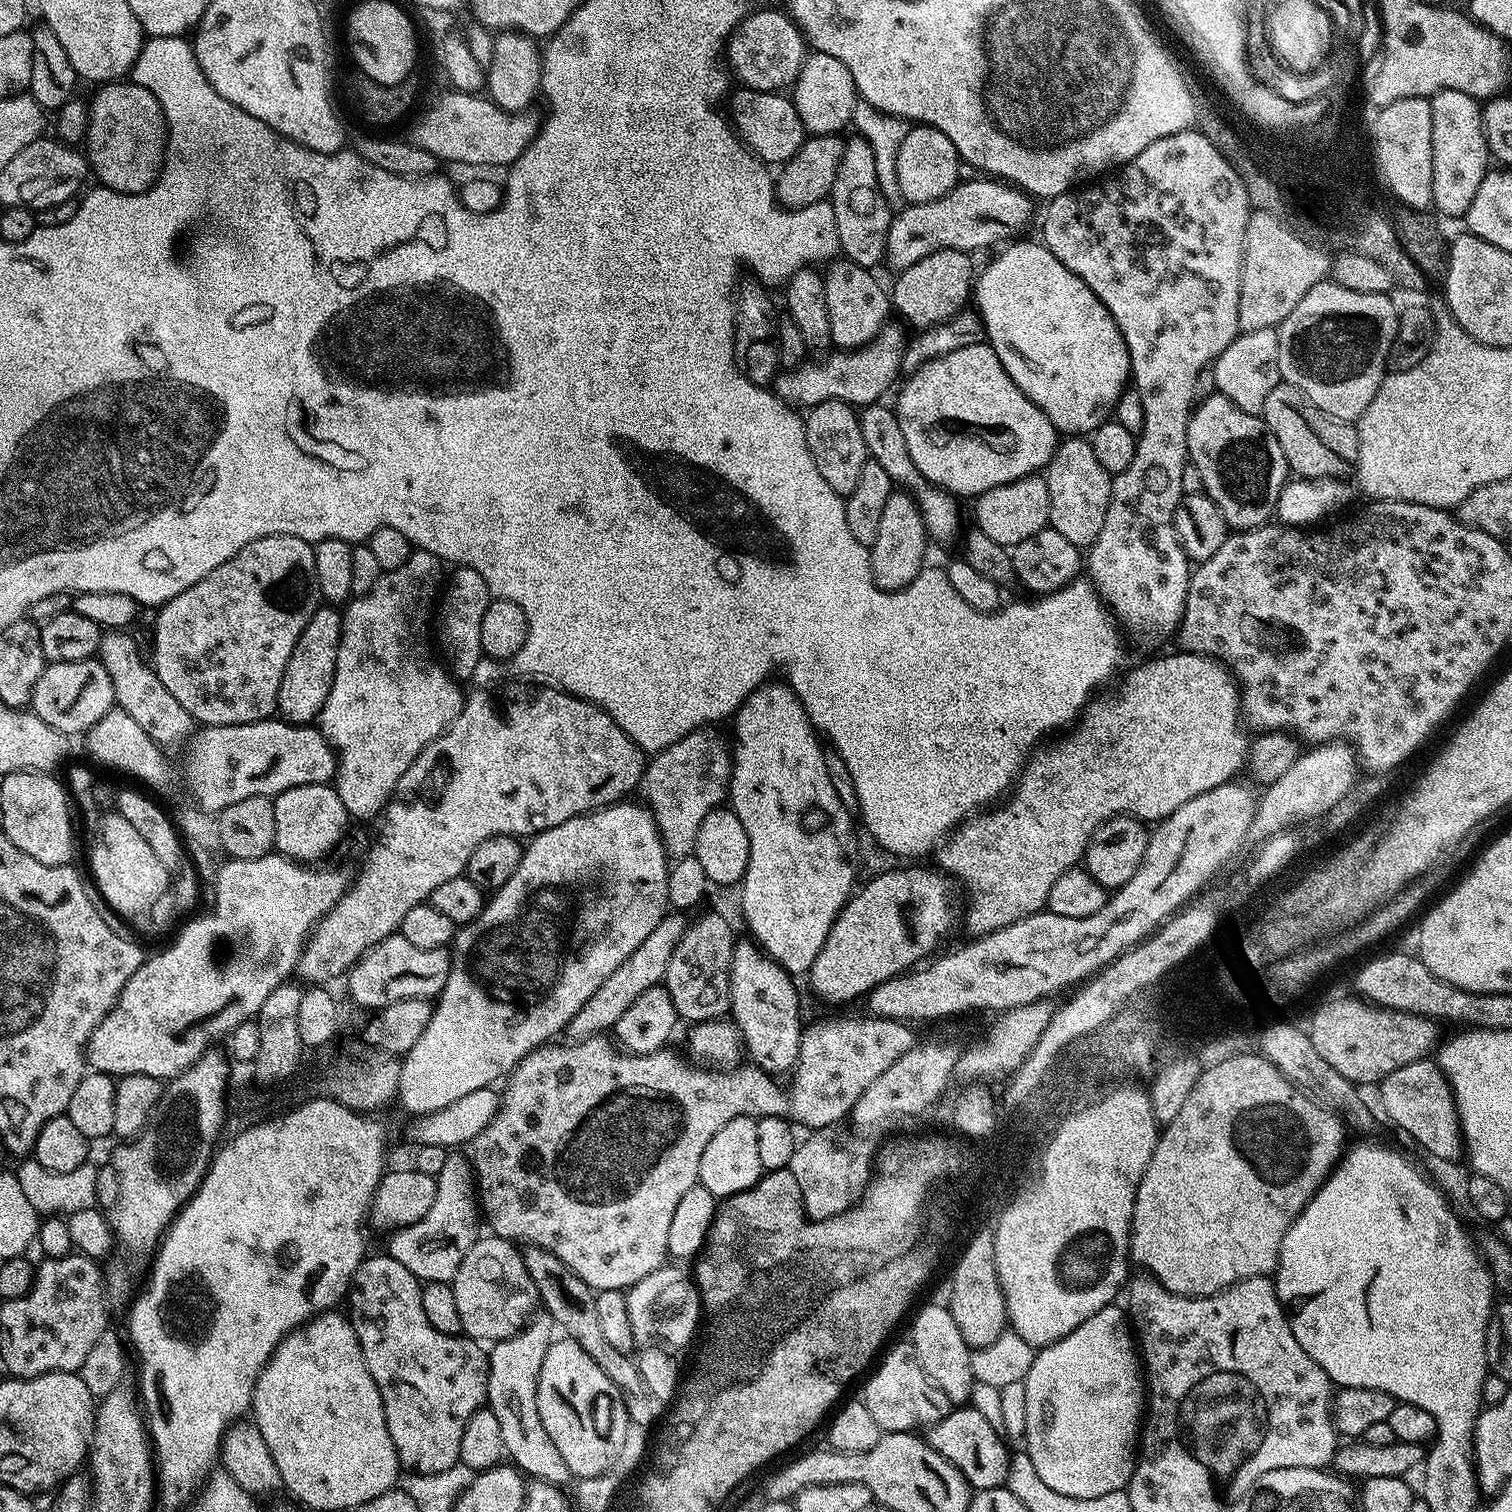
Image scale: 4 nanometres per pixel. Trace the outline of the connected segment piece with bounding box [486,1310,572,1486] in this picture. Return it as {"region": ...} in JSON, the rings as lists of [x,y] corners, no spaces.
{"region":[[[544,1310],[537,1311],[529,1322],[509,1339],[497,1341],[489,1351],[488,1394],[486,1402],[501,1427],[505,1453],[523,1473],[544,1480],[548,1484],[564,1486],[572,1475],[562,1454],[550,1441],[542,1426],[537,1410],[537,1382],[542,1359],[554,1339],[556,1332],[552,1317]]]}

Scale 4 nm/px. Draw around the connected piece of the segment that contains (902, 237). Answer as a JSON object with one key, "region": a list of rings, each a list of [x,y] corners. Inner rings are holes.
{"region":[[[996,178],[976,179],[980,180],[965,179],[957,183],[942,198],[908,204],[897,211],[888,227],[887,263],[892,263],[896,270],[903,270],[940,250],[952,248],[971,253],[974,248],[994,244],[1006,235],[1016,236],[1026,231],[1032,220],[1033,197]]]}

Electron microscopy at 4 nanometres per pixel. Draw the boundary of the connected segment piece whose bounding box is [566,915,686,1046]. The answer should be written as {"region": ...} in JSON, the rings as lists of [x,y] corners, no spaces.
{"region":[[[672,915],[660,922],[650,934],[650,938],[646,938],[646,942],[642,942],[642,946],[634,950],[634,954],[610,978],[606,978],[606,982],[598,990],[594,990],[594,994],[590,994],[590,1002],[586,1002],[586,1006],[582,1006],[578,1014],[574,1014],[566,1029],[567,1043],[577,1046],[592,1036],[607,1033],[607,1028],[608,1031],[615,1029],[616,1023],[626,1014],[626,1010],[630,1010],[630,1006],[634,1006],[634,1002],[642,994],[646,994],[646,990],[657,987],[663,981],[670,954],[674,952],[674,946],[680,941],[685,927],[685,921],[682,922]]]}

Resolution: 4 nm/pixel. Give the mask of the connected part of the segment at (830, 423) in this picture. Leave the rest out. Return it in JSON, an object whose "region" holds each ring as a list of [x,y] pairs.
{"region":[[[825,400],[813,405],[809,416],[805,417],[807,446],[814,458],[819,474],[835,493],[847,498],[861,477],[862,466],[867,463],[868,455],[861,436],[859,417],[855,409],[841,400]]]}

